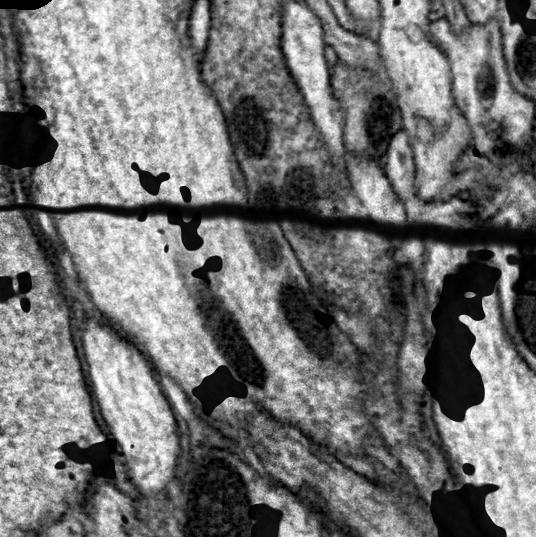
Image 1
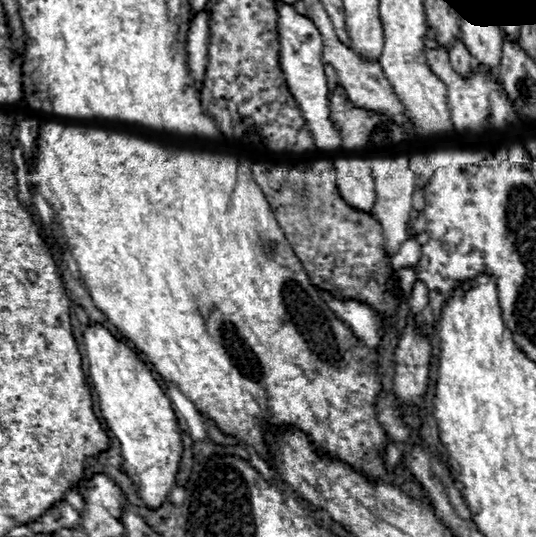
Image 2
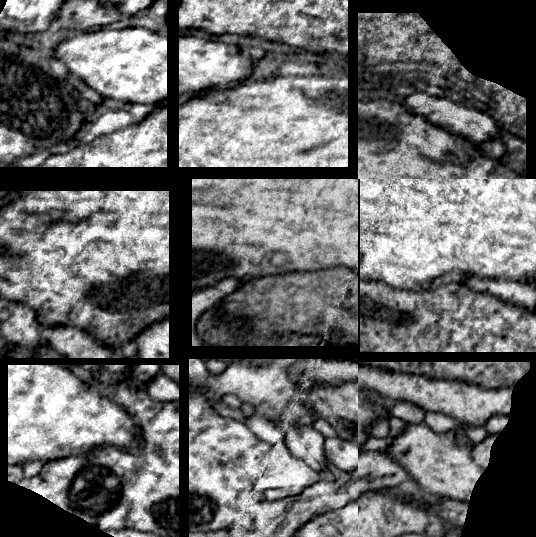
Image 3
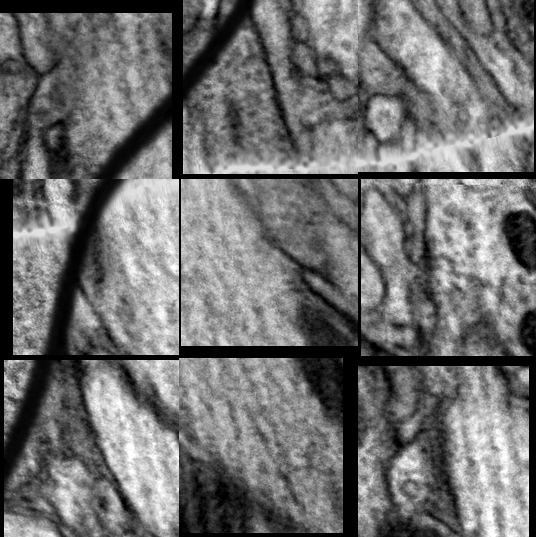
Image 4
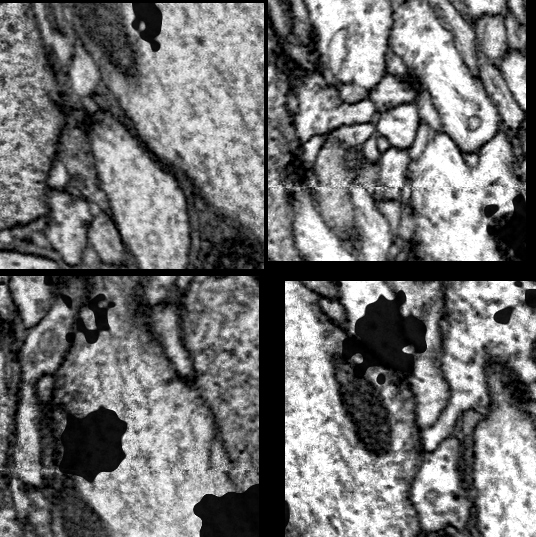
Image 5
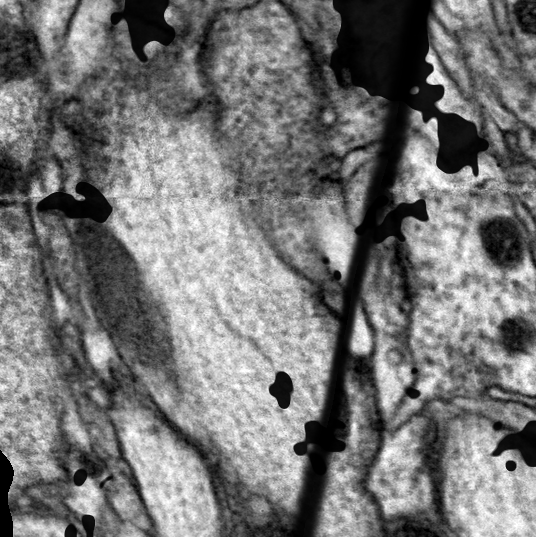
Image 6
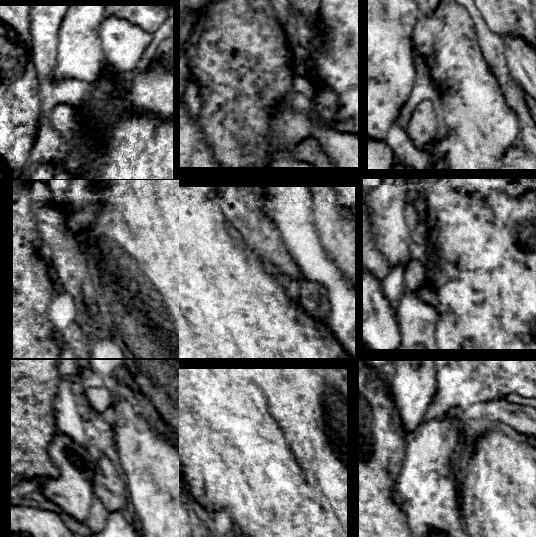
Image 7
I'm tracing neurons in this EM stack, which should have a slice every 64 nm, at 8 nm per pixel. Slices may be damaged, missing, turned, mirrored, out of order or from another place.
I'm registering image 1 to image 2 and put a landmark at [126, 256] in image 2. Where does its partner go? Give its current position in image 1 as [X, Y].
[126, 261]

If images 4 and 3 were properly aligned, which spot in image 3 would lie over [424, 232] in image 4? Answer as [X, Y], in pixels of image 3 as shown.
[236, 420]

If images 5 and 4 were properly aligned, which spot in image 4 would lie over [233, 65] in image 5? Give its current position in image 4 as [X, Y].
[229, 308]

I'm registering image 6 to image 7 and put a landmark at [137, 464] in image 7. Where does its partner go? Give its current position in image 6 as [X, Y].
[146, 466]

